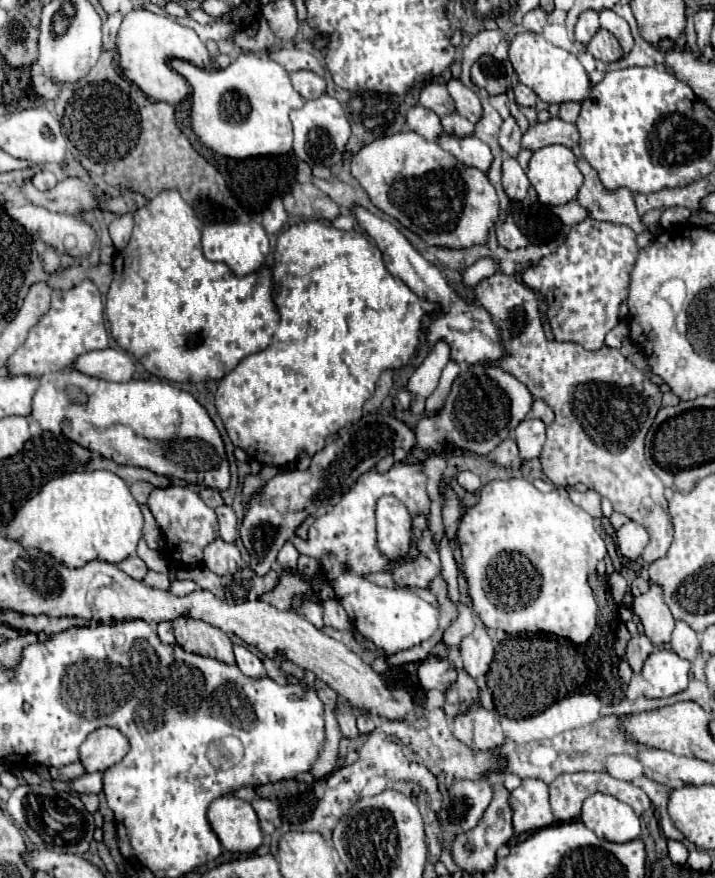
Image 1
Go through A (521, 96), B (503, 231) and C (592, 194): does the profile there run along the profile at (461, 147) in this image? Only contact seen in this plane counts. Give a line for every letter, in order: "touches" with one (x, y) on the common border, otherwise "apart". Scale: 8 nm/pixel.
A: apart
B: apart
C: apart

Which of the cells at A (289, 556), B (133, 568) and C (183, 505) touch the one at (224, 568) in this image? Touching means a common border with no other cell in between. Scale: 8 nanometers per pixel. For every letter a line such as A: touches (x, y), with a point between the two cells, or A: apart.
A: apart
B: apart
C: touches (204, 549)

